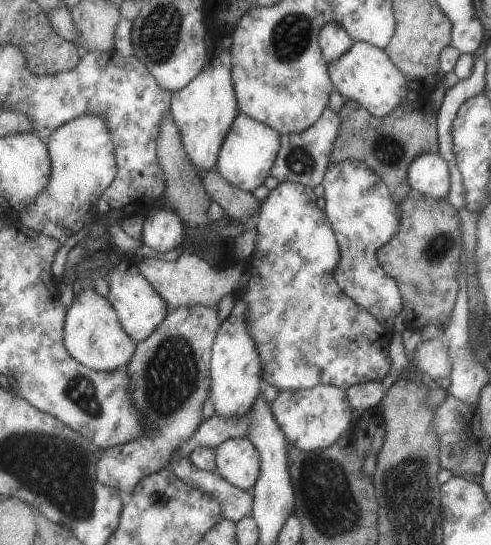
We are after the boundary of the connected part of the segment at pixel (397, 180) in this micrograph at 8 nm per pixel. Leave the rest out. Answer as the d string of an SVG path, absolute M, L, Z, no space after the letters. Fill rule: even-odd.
M426 98L406 100L383 117L375 117L358 102L344 99L338 116L341 123L330 153L330 163L346 159L365 163L385 183L393 201L400 203L411 189L406 178L408 165L419 154L438 151L436 113Z

